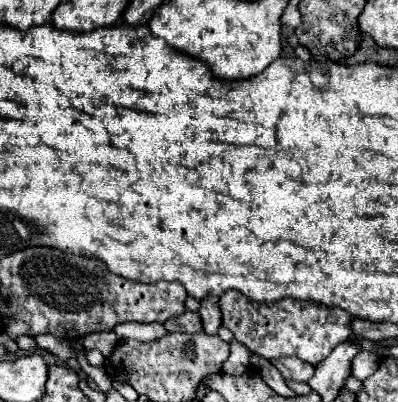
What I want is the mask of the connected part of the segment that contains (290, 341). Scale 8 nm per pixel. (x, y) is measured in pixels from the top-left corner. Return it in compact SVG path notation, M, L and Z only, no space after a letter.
M236 289L226 291L220 297L220 309L224 327L228 327L236 341L244 343L252 353L272 359L280 355L296 355L310 365L318 365L326 359L336 345L352 337L352 315L340 307L326 307L312 301L282 299L272 305L256 303Z

